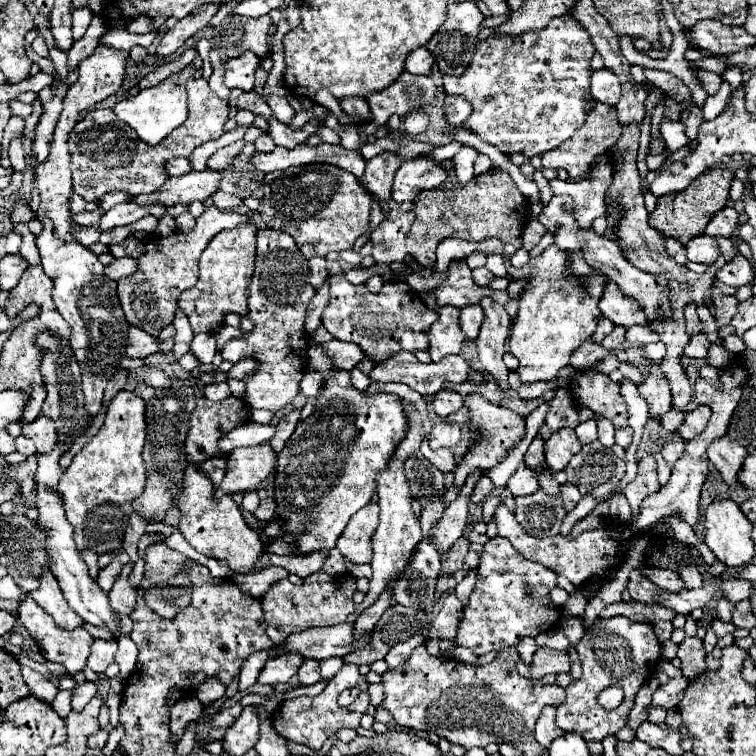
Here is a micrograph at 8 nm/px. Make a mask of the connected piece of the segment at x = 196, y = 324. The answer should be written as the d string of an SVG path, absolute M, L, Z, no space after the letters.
M251 221L241 223L233 229L219 231L201 253L199 281L193 289L183 291L177 303L179 309L187 315L189 325L195 335L217 333L227 313L237 313L237 315L247 313L249 283L251 283L253 263L255 263L255 233L257 233L257 227Z

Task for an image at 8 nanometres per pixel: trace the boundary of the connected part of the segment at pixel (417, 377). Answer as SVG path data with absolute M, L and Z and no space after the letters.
M399 351L393 357L385 359L371 371L375 383L397 381L409 385L421 395L431 395L441 391L445 381L463 383L467 379L467 361L461 355L447 355L439 363L419 363L417 357L409 351Z

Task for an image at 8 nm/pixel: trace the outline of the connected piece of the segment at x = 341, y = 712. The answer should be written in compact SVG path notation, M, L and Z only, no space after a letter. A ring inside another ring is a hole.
M345 665L325 687L323 693L319 693L317 697L297 697L297 699L289 699L283 701L279 705L279 709L273 713L273 727L275 731L295 743L303 743L307 747L311 747L313 751L319 751L325 743L325 739L329 739L331 735L335 735L339 729L349 727L349 729L357 729L361 723L361 717L367 713L367 707L371 703L369 699L369 691L367 691L369 683L365 679L365 675L359 673L357 665ZM351 687L359 687L361 695L357 697L357 701L349 707L339 707L337 705L337 697L341 691L351 689Z

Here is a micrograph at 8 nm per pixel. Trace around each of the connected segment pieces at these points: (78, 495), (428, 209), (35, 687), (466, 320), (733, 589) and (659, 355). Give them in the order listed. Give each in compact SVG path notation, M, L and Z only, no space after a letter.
M119 391L109 405L99 433L73 457L59 481L65 501L67 521L75 527L79 551L91 549L97 555L115 553L123 547L123 535L131 515L131 503L145 489L145 463L141 449L145 443L145 403L133 391Z
M451 159L441 161L441 167L447 171L447 179L439 187L431 191L421 191L415 197L415 221L411 225L411 231L407 233L407 253L421 267L435 267L435 249L439 241L449 237L465 241L483 241L495 237L503 243L523 247L521 213L527 211L527 201L517 191L517 185L509 177L509 173L501 169L491 169L487 173L475 175L467 185L461 185Z
M23 667L23 677L25 677L25 683L31 689L31 695L35 695L37 699L43 699L47 703L51 703L55 699L59 689L47 677L43 677L41 673L33 671L31 667Z
M467 305L461 309L461 329L467 337L475 339L483 323L483 311L479 305Z
M731 579L731 581L723 581L723 589L721 595L731 603L739 603L741 599L749 599L751 593L751 581L745 579Z
M661 341L646 344L645 357L647 357L647 361L661 365L661 361L665 357L665 345Z

